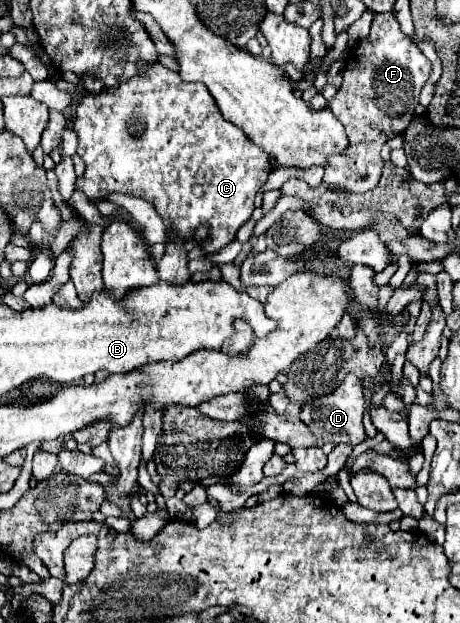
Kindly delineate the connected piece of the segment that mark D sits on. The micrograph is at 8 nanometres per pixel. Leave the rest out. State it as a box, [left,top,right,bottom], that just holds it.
[300,374,366,444]

